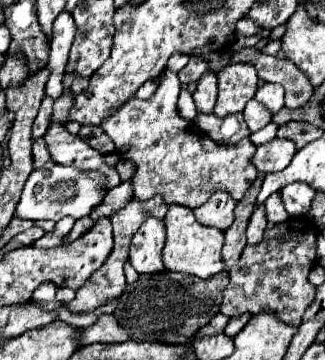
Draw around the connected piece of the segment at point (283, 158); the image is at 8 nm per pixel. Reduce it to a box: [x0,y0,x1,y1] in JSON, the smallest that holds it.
[252,137,296,173]

